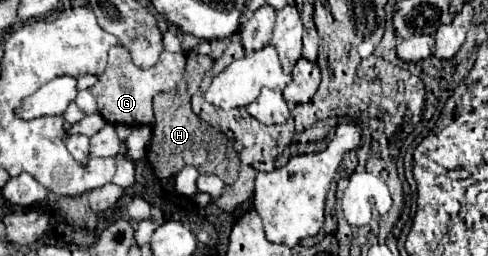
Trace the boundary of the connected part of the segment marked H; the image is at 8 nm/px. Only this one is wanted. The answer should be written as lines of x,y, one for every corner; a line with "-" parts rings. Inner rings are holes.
180,82
174,90
158,94
154,98
154,116
156,124
152,128
152,142
146,158
156,178
168,192
172,192
172,176
176,176
176,172
186,164
198,168
200,174
214,174
226,184
234,184
238,180
240,158
234,150
234,144
210,124
200,122
200,118
190,108
190,94
184,82

